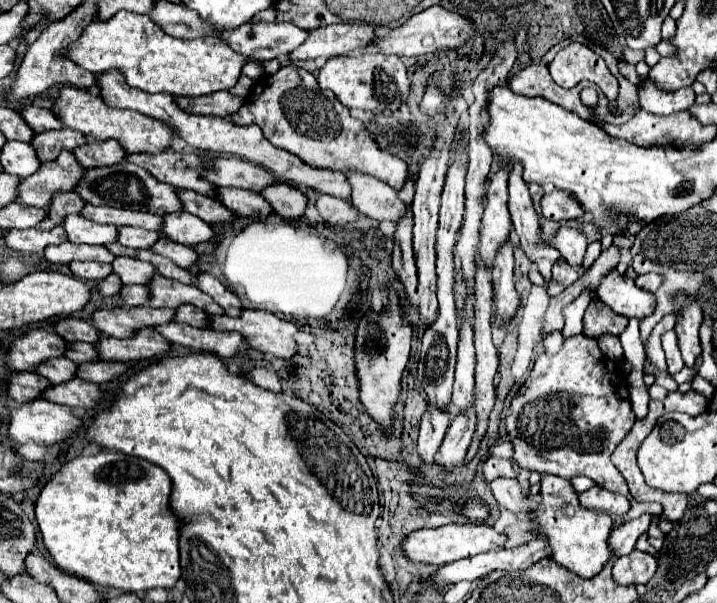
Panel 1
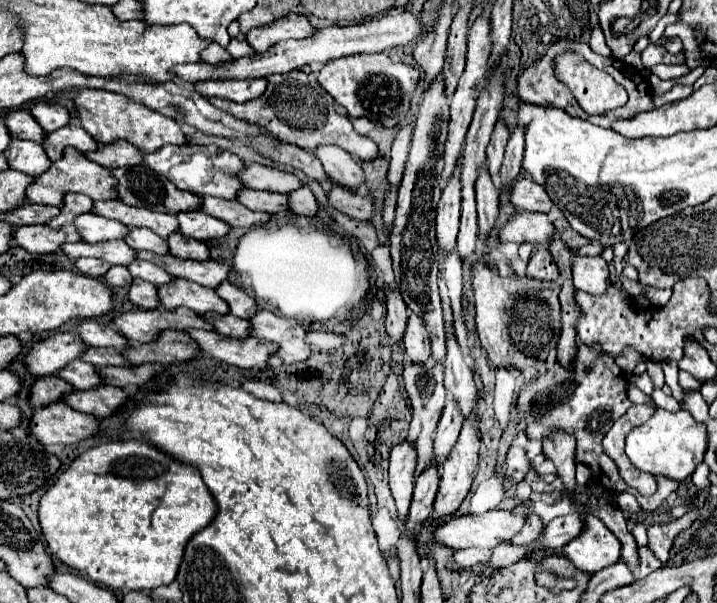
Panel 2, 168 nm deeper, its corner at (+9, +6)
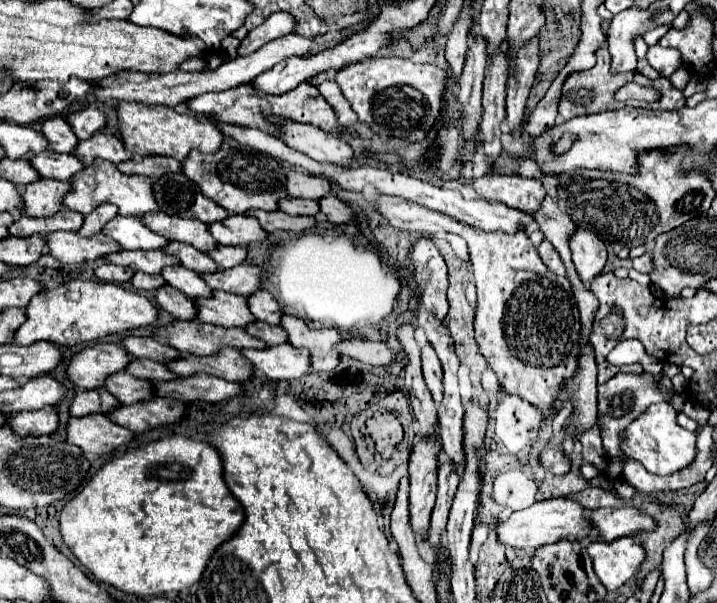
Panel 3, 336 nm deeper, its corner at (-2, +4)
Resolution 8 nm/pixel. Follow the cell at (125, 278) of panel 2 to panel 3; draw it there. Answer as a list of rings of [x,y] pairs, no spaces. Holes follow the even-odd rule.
[[[135,272],[131,284],[139,290],[159,290],[161,286],[165,286],[165,278],[161,278],[159,274],[157,276],[149,276],[149,274],[143,274],[143,272]]]

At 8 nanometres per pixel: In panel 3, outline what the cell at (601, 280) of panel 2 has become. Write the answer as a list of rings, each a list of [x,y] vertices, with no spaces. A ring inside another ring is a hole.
[[[577,226],[573,236],[569,238],[569,248],[579,278],[589,284],[607,262],[605,244],[593,232]]]

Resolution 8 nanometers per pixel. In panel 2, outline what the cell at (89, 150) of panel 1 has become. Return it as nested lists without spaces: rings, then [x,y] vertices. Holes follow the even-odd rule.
[[[116,140],[110,144],[98,146],[98,150],[86,152],[84,156],[100,166],[106,166],[106,168],[120,168],[120,166],[140,164],[144,154],[136,146],[128,144],[126,140]]]

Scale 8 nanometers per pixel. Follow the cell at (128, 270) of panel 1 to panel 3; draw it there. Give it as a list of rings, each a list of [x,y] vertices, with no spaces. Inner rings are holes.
[[[169,266],[161,272],[161,276],[167,278],[167,284],[175,286],[177,290],[183,290],[189,298],[211,298],[213,294],[213,290],[197,272],[187,270],[183,266]]]

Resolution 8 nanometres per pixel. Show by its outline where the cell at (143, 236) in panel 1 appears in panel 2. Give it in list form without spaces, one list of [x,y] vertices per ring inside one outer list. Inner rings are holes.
[[[128,228],[128,234],[124,236],[124,242],[130,244],[130,248],[134,250],[150,250],[156,254],[166,254],[168,252],[168,244],[164,238],[160,238],[158,234],[154,234],[148,228]]]

